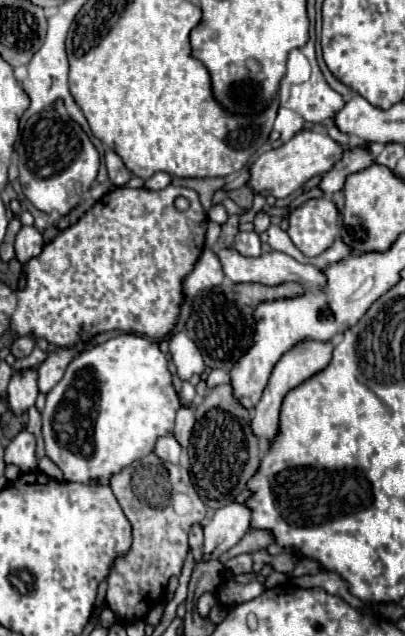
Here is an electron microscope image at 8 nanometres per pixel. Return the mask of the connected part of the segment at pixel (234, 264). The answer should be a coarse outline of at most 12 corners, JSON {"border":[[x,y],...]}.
{"border":[[235,248],[215,254],[231,282],[317,290],[325,276],[283,252],[251,258]]}

